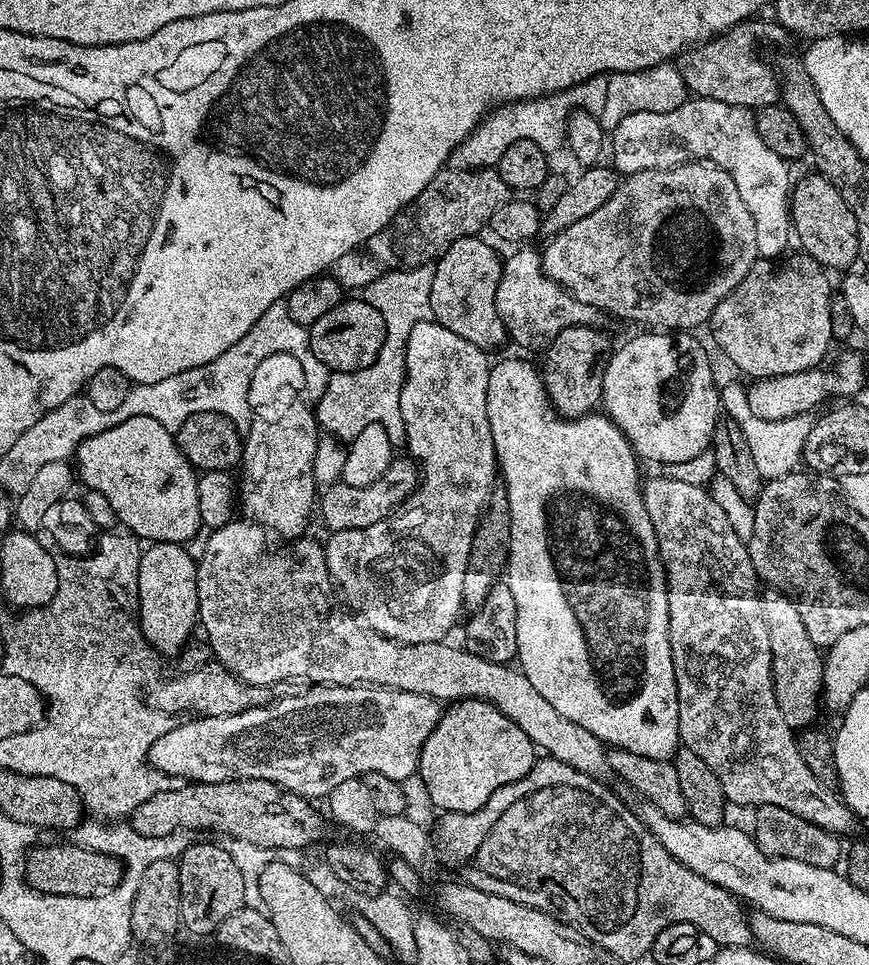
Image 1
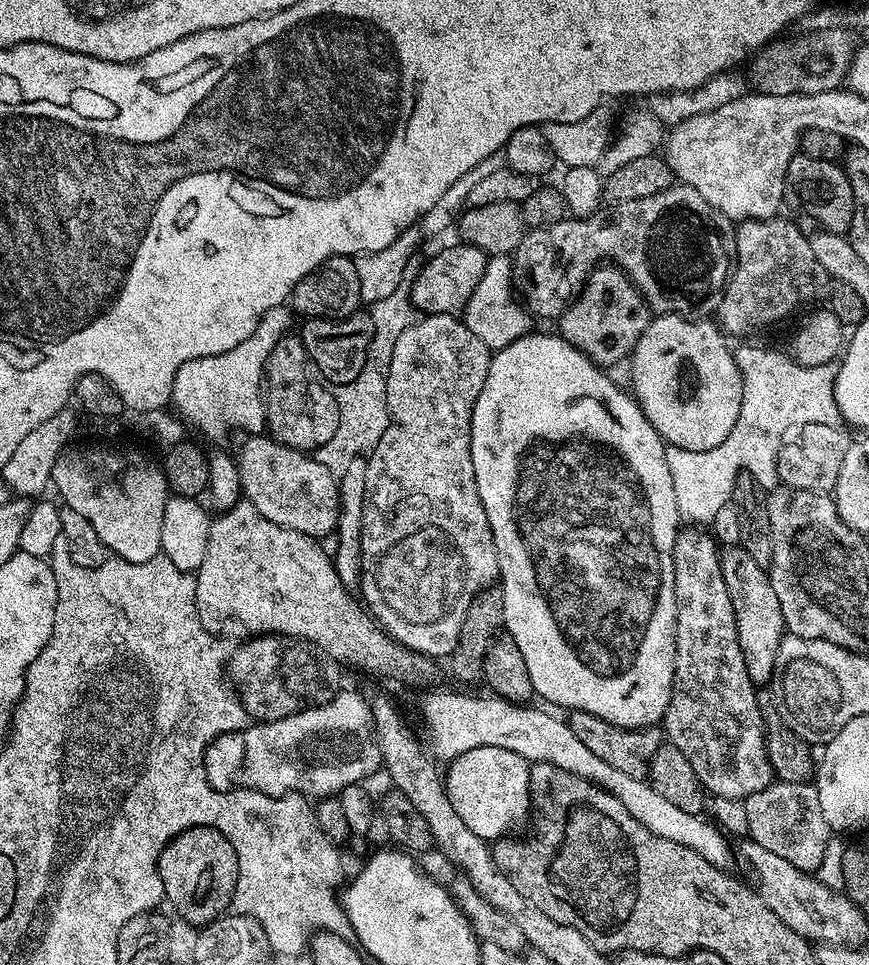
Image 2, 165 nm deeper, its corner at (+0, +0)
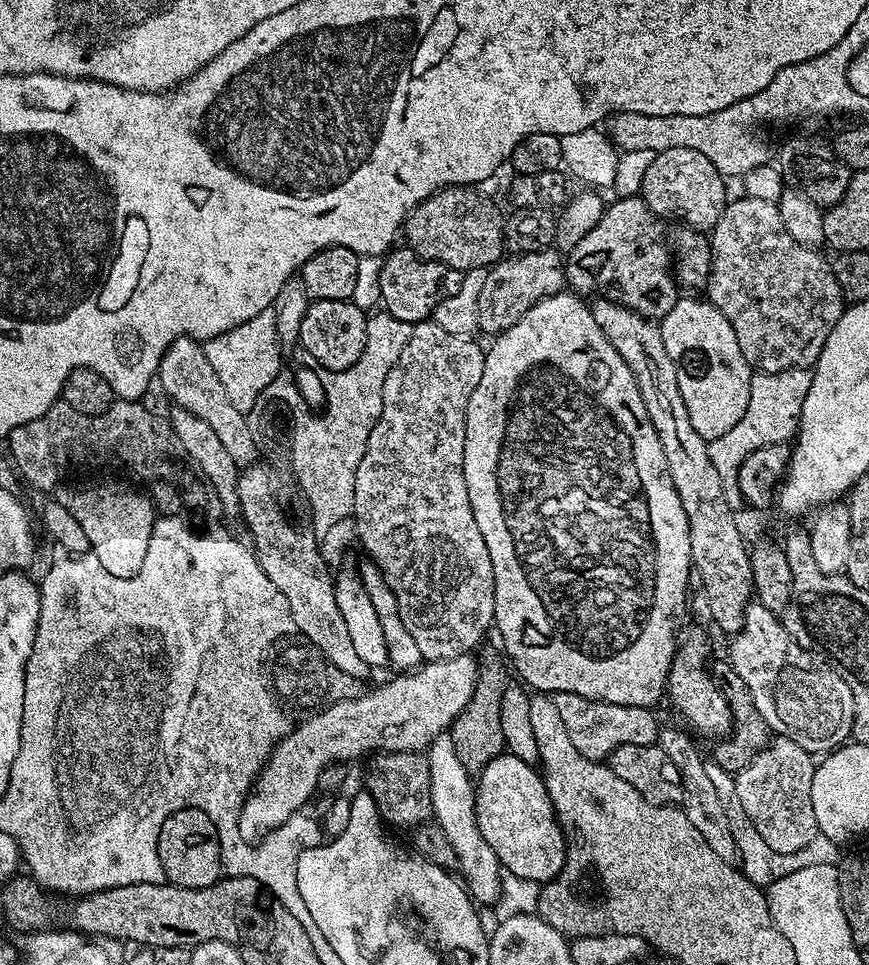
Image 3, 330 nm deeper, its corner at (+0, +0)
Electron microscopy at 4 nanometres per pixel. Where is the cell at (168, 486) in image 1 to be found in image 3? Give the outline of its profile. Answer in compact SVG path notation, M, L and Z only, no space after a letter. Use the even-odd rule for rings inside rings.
M88 484L85 488L67 488L61 486L55 489L54 500L61 503L74 516L75 521L81 524L86 533L89 549L95 554L95 563L100 564L108 574L117 578L134 578L149 553L150 538L153 534L154 522L158 513L152 506L151 495L135 492L132 488L123 488L120 484Z

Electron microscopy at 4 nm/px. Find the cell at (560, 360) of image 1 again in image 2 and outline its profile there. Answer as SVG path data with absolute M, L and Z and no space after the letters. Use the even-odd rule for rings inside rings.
M605 262L588 275L588 283L580 295L558 317L558 334L586 353L594 363L609 366L608 364L616 364L619 360L627 361L631 357L649 319L649 306L634 282L615 264Z

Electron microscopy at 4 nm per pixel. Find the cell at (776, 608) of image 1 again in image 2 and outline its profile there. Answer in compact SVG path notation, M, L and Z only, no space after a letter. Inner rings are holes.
M741 546L725 547L720 554L720 565L722 576L726 578L726 590L730 590L730 602L736 611L738 642L742 646L742 656L746 658L746 670L753 684L763 686L773 679L779 646L786 635L778 594L774 594L766 568L754 562Z

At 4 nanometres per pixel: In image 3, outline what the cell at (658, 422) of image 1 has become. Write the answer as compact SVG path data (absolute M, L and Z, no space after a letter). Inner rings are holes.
M677 299L674 310L659 321L662 342L666 342L666 354L676 360L678 370L678 390L682 390L682 402L686 402L686 414L690 414L690 423L694 430L702 434L704 440L722 438L729 430L734 430L738 422L742 422L742 414L746 414L746 406L750 406L750 382L754 375L752 365L746 362L742 354L742 346L738 346L738 338L734 338L734 326L726 322L722 310L718 310L707 299Z

